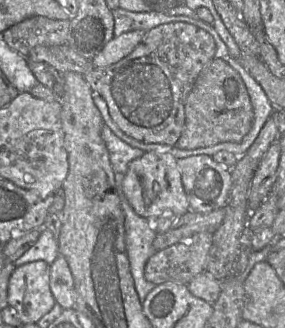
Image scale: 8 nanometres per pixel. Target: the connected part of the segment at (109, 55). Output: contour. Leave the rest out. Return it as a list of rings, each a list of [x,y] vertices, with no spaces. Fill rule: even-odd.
[[[134,30],[112,38],[91,60],[92,67],[102,68],[120,61],[135,49],[146,33],[144,30]]]

